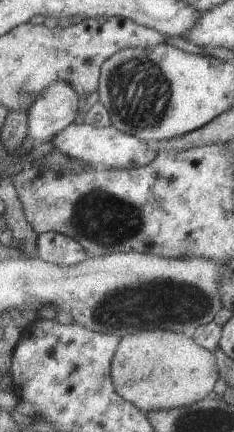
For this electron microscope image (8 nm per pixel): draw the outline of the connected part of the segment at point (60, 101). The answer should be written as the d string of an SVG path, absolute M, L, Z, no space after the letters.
M65 82L46 89L29 114L29 136L36 145L51 143L64 132L79 114L79 94Z

